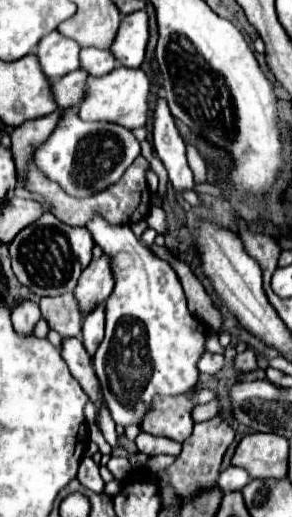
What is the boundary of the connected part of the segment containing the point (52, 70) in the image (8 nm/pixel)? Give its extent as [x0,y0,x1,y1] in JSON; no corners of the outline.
[36,32,80,80]

